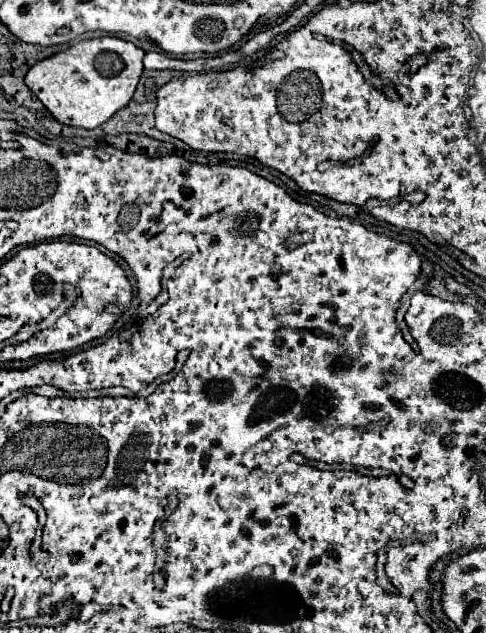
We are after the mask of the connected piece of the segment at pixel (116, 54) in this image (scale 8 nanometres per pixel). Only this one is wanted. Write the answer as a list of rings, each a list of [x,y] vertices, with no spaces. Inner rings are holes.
[[[116,36],[80,40],[78,44],[34,64],[24,82],[60,124],[98,128],[130,104],[144,72],[144,54],[142,48]]]

